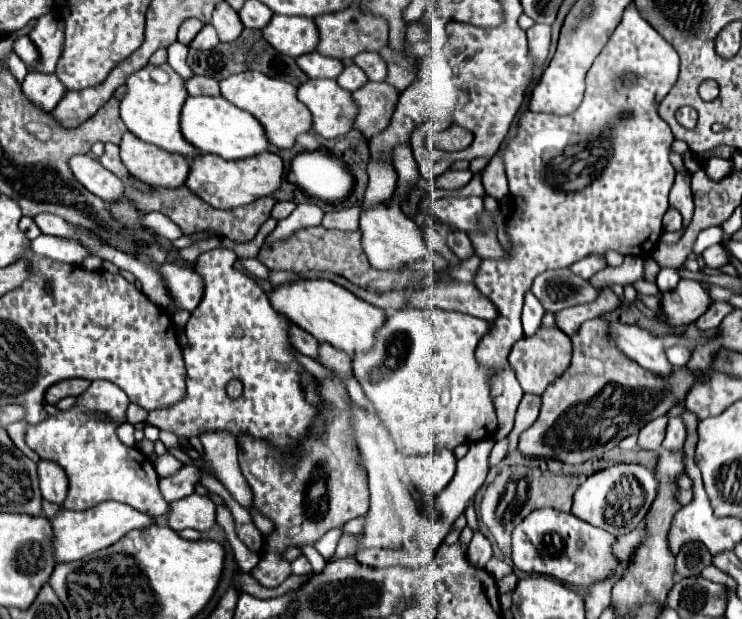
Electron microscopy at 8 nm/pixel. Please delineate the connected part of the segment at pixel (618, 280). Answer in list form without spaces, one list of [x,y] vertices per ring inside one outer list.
[[[624,257],[619,267],[607,266],[591,278],[596,289],[601,290],[611,284],[626,285],[636,279],[642,279],[642,259],[640,257]]]

